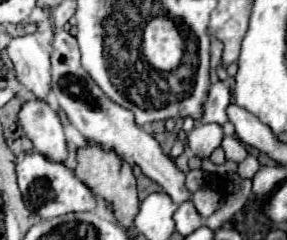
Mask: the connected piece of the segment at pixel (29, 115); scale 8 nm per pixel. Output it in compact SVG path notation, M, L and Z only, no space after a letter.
M30 100L28 104L22 106L18 118L26 136L32 140L34 148L42 156L46 156L52 162L60 164L66 162L68 148L66 148L64 128L58 114L46 102Z

